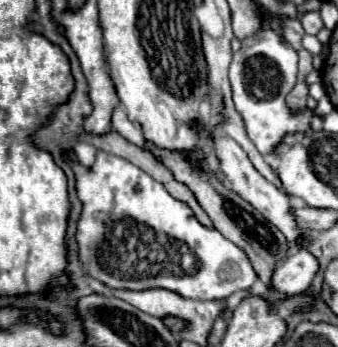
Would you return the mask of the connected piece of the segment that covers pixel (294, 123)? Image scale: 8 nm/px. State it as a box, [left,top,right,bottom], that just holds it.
[229,21,311,155]

